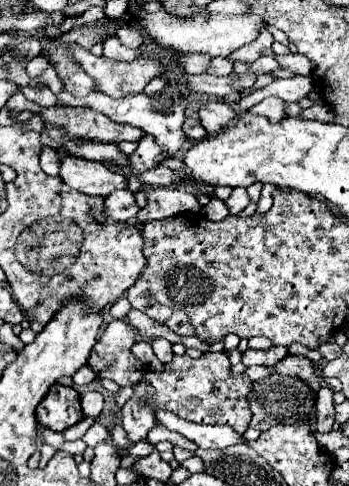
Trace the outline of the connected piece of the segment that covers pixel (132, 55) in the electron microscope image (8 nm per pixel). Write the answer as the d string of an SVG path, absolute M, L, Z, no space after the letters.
M111 36L103 42L103 58L109 60L119 60L119 62L129 62L135 60L139 56L139 50L131 50L121 46L121 42L117 40L117 36Z

